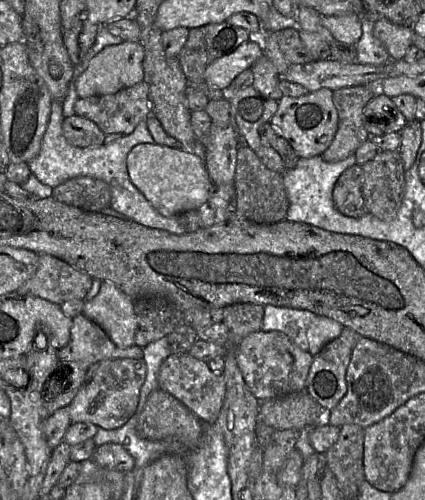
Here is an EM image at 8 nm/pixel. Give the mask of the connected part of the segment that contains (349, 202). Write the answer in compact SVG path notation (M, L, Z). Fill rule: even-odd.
M353 165L338 178L332 192L334 207L343 216L360 218L368 214L362 193L363 169Z

